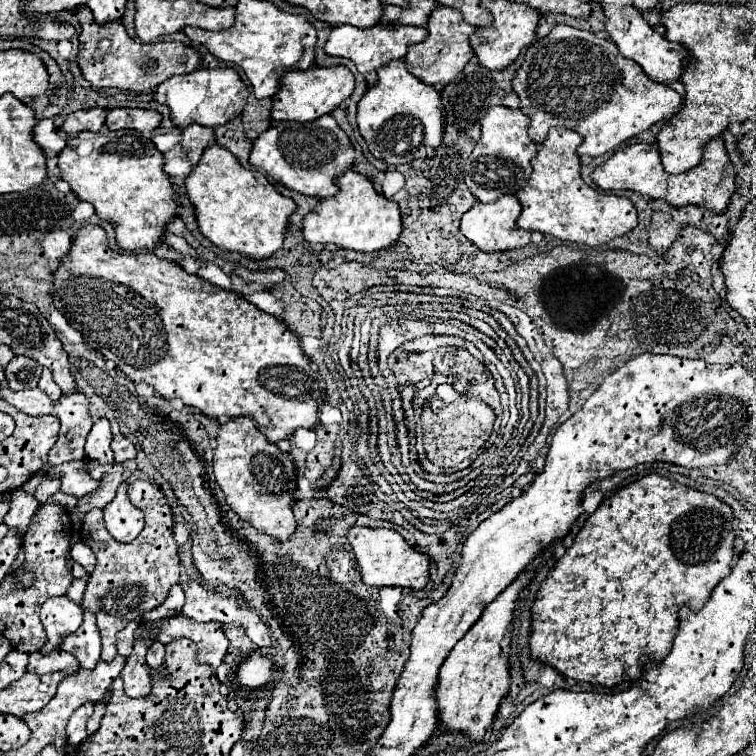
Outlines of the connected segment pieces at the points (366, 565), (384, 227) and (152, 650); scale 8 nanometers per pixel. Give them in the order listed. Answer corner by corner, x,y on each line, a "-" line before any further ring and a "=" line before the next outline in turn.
352,527
348,531
348,541
354,549
356,563
366,585
396,585
410,589
424,589
430,579
432,559
418,551
418,547
410,547
410,543
392,529
370,529
370,527
=
346,171
336,183
340,189
338,195
320,199
318,207
304,217
304,239
308,243
332,243
338,249
354,249
360,253
372,253
396,245
402,231
398,205
384,195
378,195
374,185
358,171
=
154,641
150,647
148,647
148,655
146,655
146,663
152,667
152,669
158,669
162,665
162,657
164,657
164,645
160,641

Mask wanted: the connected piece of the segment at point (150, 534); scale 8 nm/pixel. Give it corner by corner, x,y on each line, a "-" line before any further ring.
136,479
134,485
134,501
150,503
146,513
146,525
142,533
132,543
114,541
104,529
102,511
90,511
82,521
82,541
90,543
98,563
90,573
84,603
82,607
90,609
96,615
96,625
102,637
102,661
112,661
116,653
116,635
130,623
142,617
146,611
156,609
164,603
170,587
180,579
180,557
178,545
174,541
174,513
164,497
162,489
150,481

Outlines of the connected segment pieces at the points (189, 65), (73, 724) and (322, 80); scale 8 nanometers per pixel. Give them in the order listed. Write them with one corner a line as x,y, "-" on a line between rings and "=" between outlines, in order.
80,7
76,13
76,19
82,25
80,33
80,53
78,53
78,67
82,75
94,85
94,87
118,87
118,89
130,89
130,91
144,91
150,87
160,85
168,77
192,73
200,69
200,53
194,47
182,45
182,43
142,43
126,33
126,27
120,21
114,21
106,27
100,27
94,23
92,11
88,7
=
84,703
82,707
78,707
72,713
72,717
68,721
68,727
66,727
70,745
76,747
76,745
80,745
86,739
86,721
90,719
92,713
94,713
94,703
=
310,67
306,71
300,69
292,69
282,77
280,83
280,93
274,97
274,105
272,105
272,119
276,121
314,121
326,113
332,113
336,107
340,107
350,93
354,91
354,75
350,73
350,69
346,67

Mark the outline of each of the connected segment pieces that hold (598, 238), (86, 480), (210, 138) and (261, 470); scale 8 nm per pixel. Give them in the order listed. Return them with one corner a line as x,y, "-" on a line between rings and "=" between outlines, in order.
552,127
546,141
538,145
538,155
532,159
532,177
516,195
522,205
518,227
526,231
540,231
576,245
598,247
636,227
636,207
626,197
602,193
584,183
576,153
580,143
582,137
572,129
=
78,459
78,461
68,461
60,465
52,465
48,469
48,475
58,475
60,479
60,491
68,495
88,495
96,491
98,481
90,477
88,469
88,459
=
192,123
190,127
182,129
182,149
192,165
198,165
204,149
214,143
216,143
216,135
214,135
214,129
210,127
=
234,417
234,419
228,419
226,423
222,423
218,429
216,443
218,443
218,447
216,447
214,459
212,459
214,461
214,475
216,475
220,489
226,495
226,503
230,505
230,509
234,513
238,513
238,517
242,521
248,521
252,527
264,531
266,535
272,535
282,543
288,541
296,531
296,519
292,513
292,503
294,503
294,491
296,491
298,475
296,475
292,455
280,451
274,443
268,443
266,435
262,431
258,431
254,421
248,417

